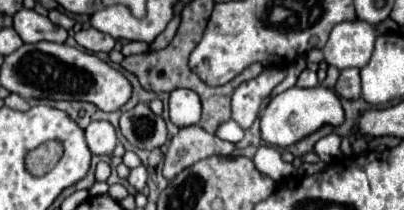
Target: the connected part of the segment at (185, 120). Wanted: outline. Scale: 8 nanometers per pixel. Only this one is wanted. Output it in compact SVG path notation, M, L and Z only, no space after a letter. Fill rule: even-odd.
M187 88L173 90L169 94L169 116L171 116L171 122L179 128L197 124L201 118L199 94L195 94L195 90L187 90Z

